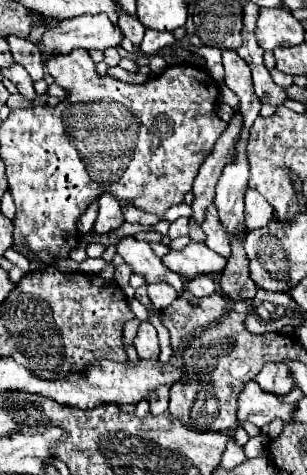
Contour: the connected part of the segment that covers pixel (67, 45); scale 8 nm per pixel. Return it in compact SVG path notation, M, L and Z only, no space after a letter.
M76 16L70 20L62 20L56 26L46 26L38 42L40 54L50 60L54 52L72 52L74 48L86 50L106 50L110 46L118 46L122 40L122 32L110 24L108 16Z

